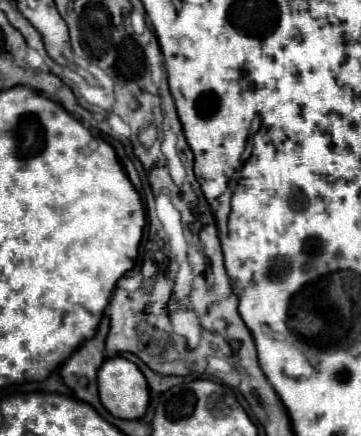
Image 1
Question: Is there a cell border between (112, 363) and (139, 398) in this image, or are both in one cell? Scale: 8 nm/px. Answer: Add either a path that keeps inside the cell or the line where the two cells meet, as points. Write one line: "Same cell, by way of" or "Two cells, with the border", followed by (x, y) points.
Same cell, by way of (106, 377), (129, 398)

